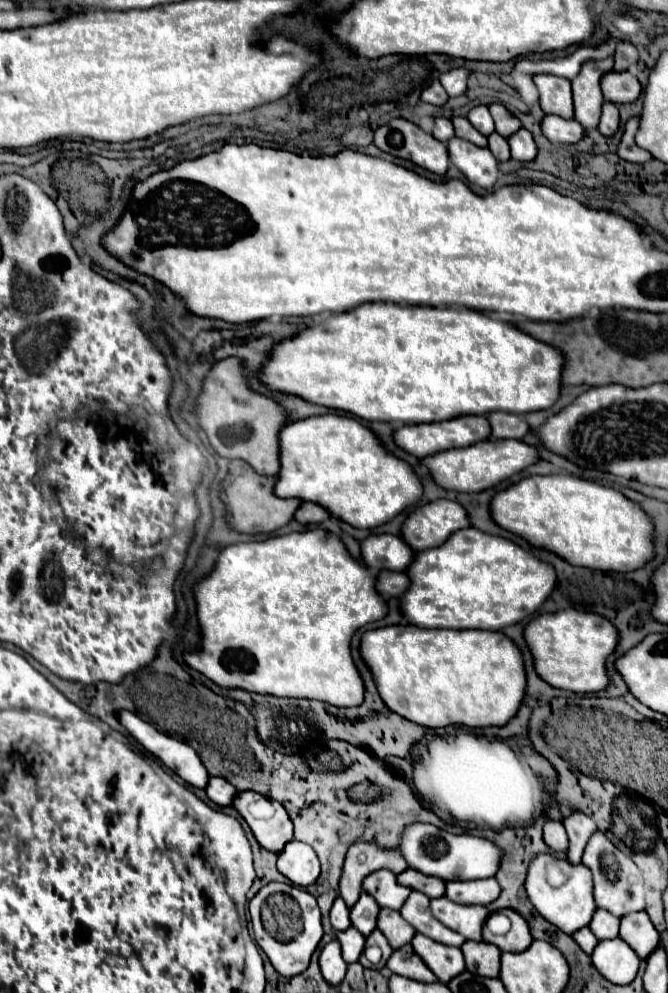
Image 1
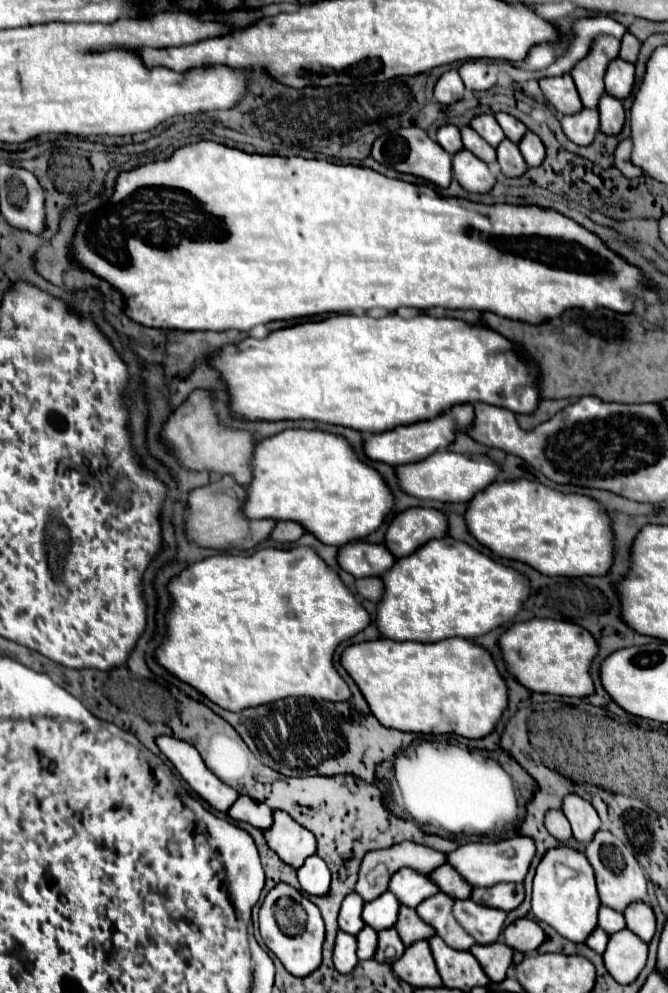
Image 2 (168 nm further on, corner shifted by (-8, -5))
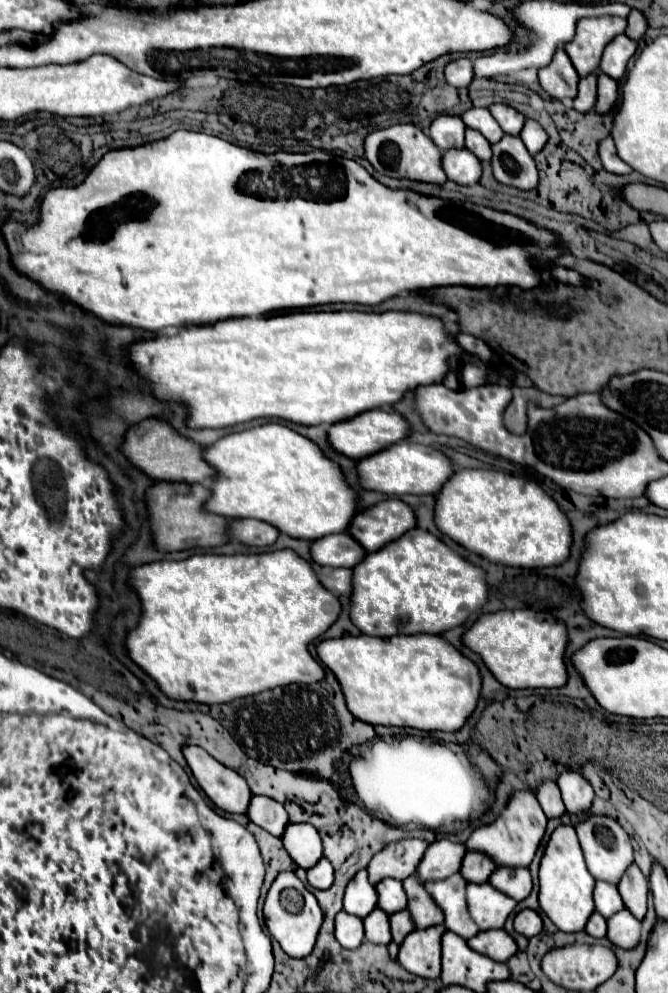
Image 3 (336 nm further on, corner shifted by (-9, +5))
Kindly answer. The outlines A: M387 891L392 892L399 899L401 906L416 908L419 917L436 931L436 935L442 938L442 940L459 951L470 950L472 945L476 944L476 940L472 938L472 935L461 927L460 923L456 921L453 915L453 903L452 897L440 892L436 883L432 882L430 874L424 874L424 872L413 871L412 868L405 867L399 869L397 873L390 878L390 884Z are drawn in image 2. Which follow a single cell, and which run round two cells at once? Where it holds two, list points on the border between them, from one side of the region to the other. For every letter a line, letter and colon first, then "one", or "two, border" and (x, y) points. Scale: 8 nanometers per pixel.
A: two, border (439, 892), (424, 898), (414, 907)

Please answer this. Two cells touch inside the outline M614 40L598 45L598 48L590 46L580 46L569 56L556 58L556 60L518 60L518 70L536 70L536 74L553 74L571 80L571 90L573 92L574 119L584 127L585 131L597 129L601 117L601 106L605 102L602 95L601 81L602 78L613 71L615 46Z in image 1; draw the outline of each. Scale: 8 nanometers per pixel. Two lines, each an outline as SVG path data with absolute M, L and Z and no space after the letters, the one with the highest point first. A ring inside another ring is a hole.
M614 40L598 45L598 48L590 48L590 46L580 46L575 52L569 56L556 58L556 60L518 60L518 70L526 72L526 70L536 70L536 74L553 74L568 80L576 78L580 73L581 67L588 61L604 60L615 54Z
M613 56L604 60L588 61L571 81L574 119L584 127L585 131L597 129L599 126L601 106L605 102L601 81L608 72L613 71L613 67Z

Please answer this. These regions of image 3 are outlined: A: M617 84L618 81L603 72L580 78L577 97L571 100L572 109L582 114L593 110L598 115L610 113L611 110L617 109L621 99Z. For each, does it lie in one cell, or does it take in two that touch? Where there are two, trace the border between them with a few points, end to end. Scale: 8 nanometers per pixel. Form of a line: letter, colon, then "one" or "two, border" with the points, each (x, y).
A: two, border (598, 73), (596, 77), (596, 103), (594, 109)

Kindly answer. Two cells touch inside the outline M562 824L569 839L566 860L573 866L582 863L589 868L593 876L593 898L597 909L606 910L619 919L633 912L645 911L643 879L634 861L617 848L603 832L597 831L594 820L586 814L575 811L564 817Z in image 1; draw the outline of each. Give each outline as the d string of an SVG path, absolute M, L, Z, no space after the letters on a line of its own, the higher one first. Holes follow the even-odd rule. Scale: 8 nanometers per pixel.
M578 811L564 817L562 824L569 839L566 860L569 864L576 866L581 863L581 857L588 845L589 838L597 831L597 827L592 818Z
M596 831L589 838L581 863L593 876L593 898L597 909L606 910L619 919L633 912L645 911L645 889L640 870L603 832Z

